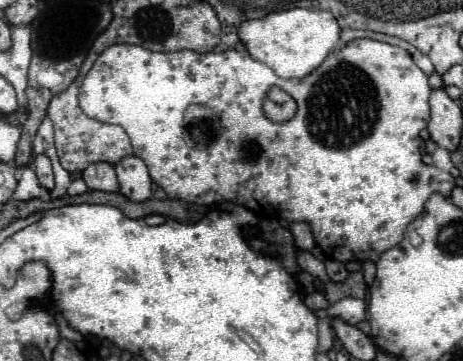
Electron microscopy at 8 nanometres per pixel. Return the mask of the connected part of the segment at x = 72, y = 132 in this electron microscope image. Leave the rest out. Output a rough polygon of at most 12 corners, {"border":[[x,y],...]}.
{"border":[[87,75],[53,97],[47,111],[57,155],[69,173],[133,155],[119,125],[81,111]]}

